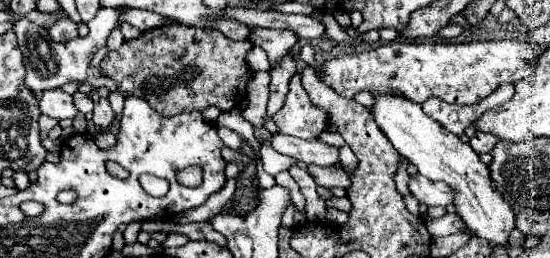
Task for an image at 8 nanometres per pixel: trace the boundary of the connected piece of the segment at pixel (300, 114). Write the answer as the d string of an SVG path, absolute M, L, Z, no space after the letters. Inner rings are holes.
M295 73L289 81L289 93L283 107L271 117L279 133L293 135L299 139L315 139L329 127L329 115L311 103L309 95L301 85L301 73Z

